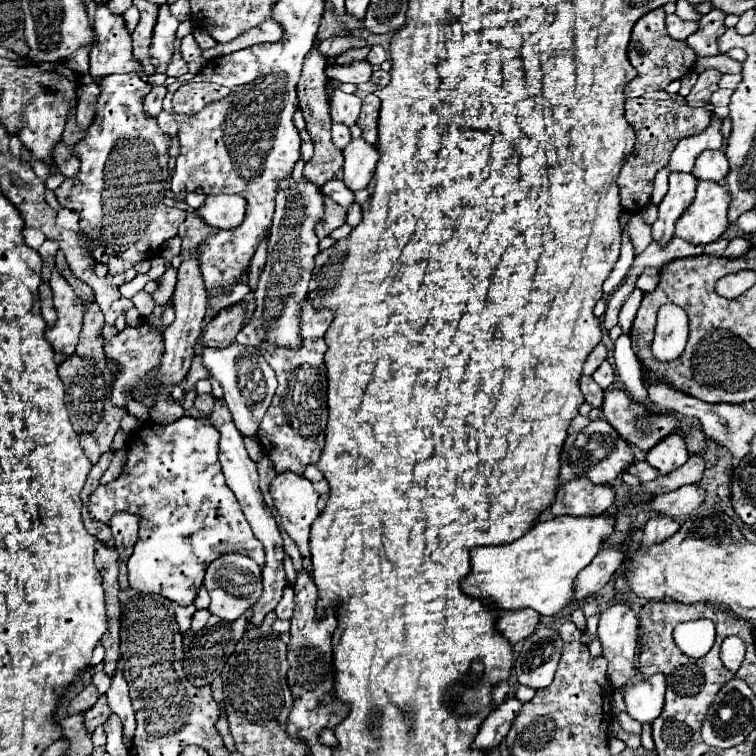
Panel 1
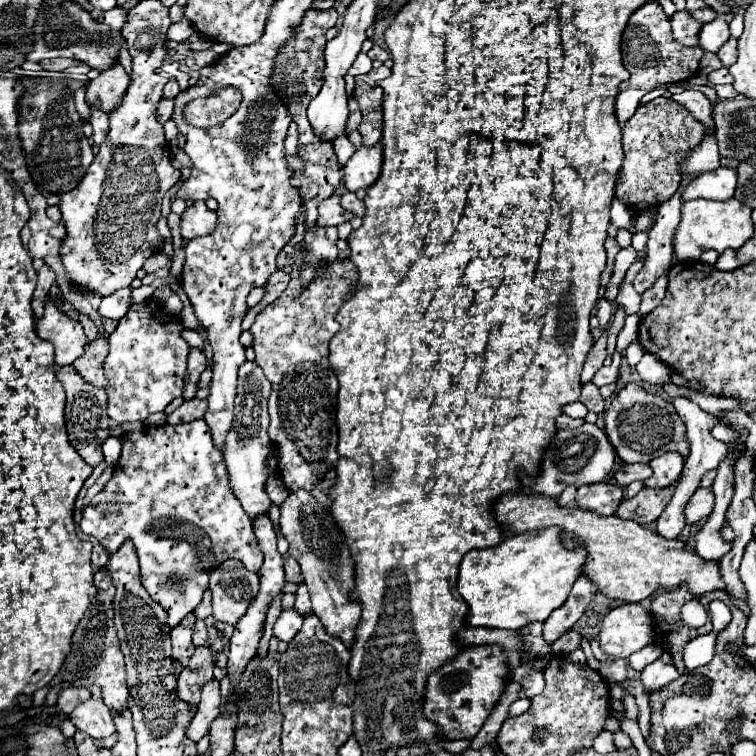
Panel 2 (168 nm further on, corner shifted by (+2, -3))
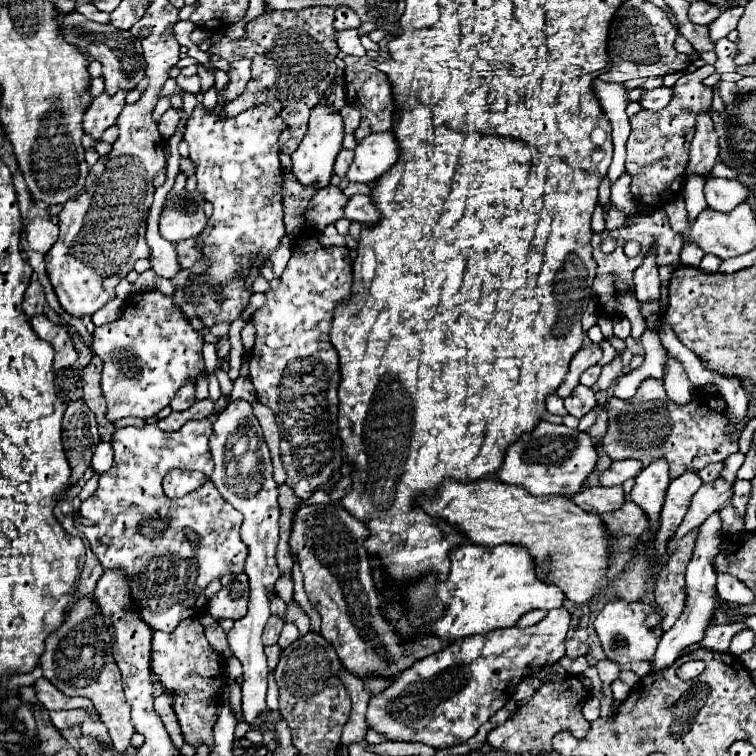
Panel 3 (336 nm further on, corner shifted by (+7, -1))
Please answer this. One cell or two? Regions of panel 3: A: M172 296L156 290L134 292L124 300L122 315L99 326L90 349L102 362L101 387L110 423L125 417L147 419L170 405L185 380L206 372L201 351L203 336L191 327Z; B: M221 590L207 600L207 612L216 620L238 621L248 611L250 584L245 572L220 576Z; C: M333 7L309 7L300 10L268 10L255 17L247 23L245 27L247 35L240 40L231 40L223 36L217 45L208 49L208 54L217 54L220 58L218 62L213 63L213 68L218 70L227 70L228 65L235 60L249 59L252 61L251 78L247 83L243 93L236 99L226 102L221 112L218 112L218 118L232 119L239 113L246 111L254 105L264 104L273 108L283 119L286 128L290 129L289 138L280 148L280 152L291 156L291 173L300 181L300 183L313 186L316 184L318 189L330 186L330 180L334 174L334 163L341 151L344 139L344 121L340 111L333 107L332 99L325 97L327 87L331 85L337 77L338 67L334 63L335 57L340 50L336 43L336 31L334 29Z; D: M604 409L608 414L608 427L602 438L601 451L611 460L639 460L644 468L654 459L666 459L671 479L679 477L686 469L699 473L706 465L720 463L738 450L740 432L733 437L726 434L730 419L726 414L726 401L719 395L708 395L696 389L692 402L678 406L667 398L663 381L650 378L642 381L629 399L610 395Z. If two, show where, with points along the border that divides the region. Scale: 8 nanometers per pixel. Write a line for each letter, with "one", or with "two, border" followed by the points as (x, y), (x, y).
A: one
B: one
C: two, border (324, 96), (310, 109), (307, 129), (291, 155)
D: one

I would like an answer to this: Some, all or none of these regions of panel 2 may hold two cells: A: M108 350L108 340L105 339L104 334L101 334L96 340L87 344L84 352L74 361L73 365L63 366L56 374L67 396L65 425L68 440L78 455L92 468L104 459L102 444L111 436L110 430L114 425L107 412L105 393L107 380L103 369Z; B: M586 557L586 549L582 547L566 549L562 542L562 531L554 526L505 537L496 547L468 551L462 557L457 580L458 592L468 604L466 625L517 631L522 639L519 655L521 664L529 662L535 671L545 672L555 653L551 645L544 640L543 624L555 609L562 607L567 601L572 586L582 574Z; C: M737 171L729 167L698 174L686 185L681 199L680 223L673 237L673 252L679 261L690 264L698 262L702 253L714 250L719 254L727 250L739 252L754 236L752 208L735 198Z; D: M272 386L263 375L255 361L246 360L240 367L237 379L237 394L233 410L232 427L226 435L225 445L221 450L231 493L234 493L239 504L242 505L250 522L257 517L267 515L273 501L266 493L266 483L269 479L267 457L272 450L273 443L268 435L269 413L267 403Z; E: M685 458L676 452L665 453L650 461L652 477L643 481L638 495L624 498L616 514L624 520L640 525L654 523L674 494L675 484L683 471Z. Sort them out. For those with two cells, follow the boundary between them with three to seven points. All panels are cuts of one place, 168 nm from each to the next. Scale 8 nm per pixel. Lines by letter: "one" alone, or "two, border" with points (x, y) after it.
A: two, border (73, 365), (73, 368), (88, 383), (104, 390)
B: two, border (543, 623), (538, 620), (532, 620), (516, 630)
C: two, border (734, 198), (732, 197), (728, 200), (694, 198), (683, 202)
D: one
E: two, border (674, 484), (672, 483), (667, 487), (661, 488), (643, 487)

